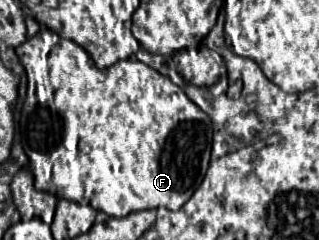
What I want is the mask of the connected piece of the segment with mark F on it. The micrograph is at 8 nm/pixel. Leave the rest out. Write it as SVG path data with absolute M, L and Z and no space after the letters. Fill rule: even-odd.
M48 28L20 44L16 54L28 74L28 96L22 112L32 112L32 116L20 116L22 146L30 158L38 190L86 202L114 218L158 208L160 204L168 210L178 210L188 202L208 170L212 120L180 86L140 60L120 60L106 70L98 70L82 46L60 38Z

